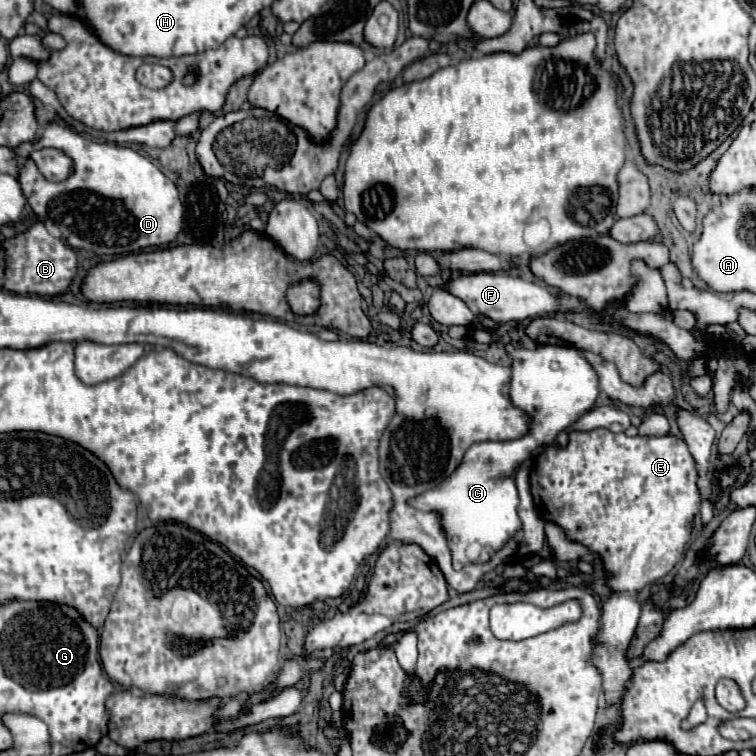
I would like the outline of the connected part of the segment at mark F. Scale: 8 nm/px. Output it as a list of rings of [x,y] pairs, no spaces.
[[[477,272],[477,274],[457,274],[451,280],[447,280],[445,290],[449,294],[455,294],[459,300],[467,302],[469,310],[477,316],[487,316],[495,320],[497,324],[511,322],[511,320],[525,320],[525,318],[537,318],[541,314],[551,314],[557,310],[581,310],[585,312],[585,304],[579,298],[559,294],[553,296],[545,286],[527,282],[523,278],[505,276],[501,272]]]

